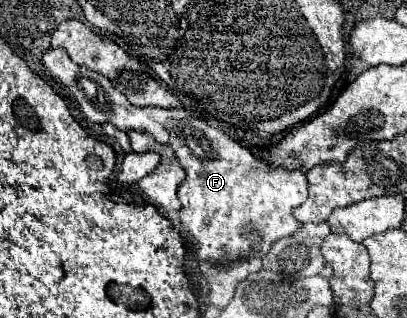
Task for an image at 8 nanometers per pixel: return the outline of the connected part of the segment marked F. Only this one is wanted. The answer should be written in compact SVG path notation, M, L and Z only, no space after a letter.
M64 48L48 50L42 56L42 62L74 94L74 98L82 106L84 116L90 122L96 122L96 124L110 122L126 134L132 132L132 130L142 132L142 134L150 134L156 142L168 144L174 150L180 166L186 172L184 182L178 186L178 198L182 202L178 218L184 224L184 228L188 230L188 234L194 236L194 240L196 240L196 258L198 258L200 264L202 262L232 264L240 258L250 258L250 256L262 258L264 254L268 254L272 242L276 242L284 236L292 236L302 226L292 216L292 208L300 206L308 198L308 182L306 182L306 174L302 170L288 172L288 170L270 168L262 160L256 160L248 152L248 148L244 148L240 142L232 140L226 132L222 132L218 128L212 128L206 120L200 120L200 118L192 116L184 108L156 108L156 106L138 108L138 106L132 106L128 102L128 98L124 98L124 94L120 94L108 82L108 78L104 78L104 76L100 76L92 70L86 70L84 66L74 64L68 58Z

